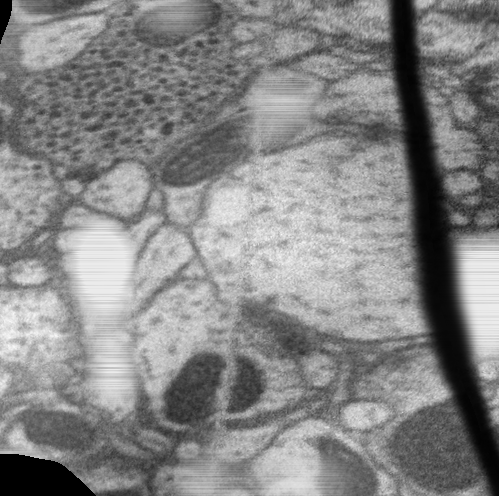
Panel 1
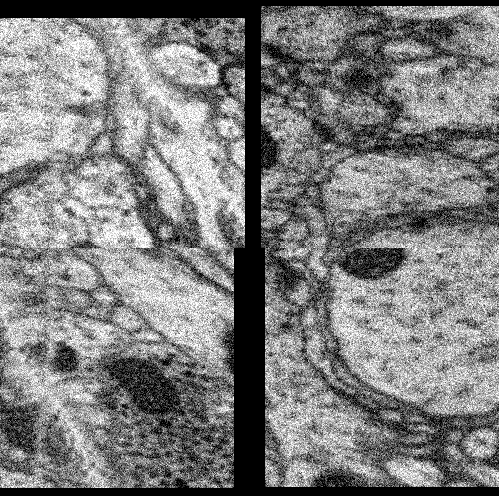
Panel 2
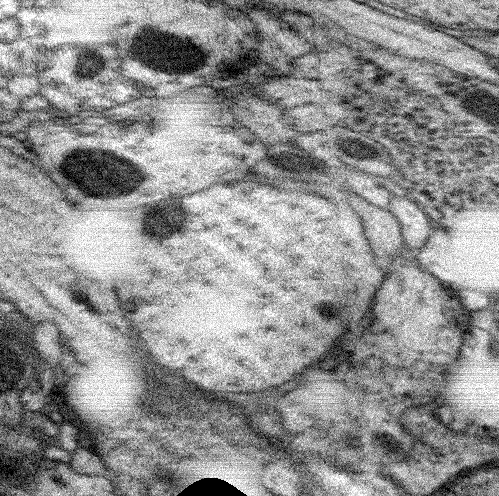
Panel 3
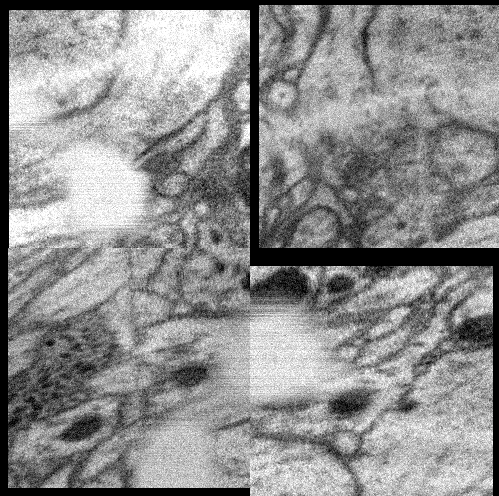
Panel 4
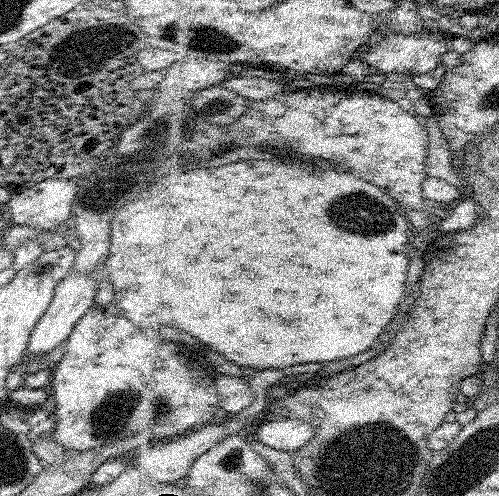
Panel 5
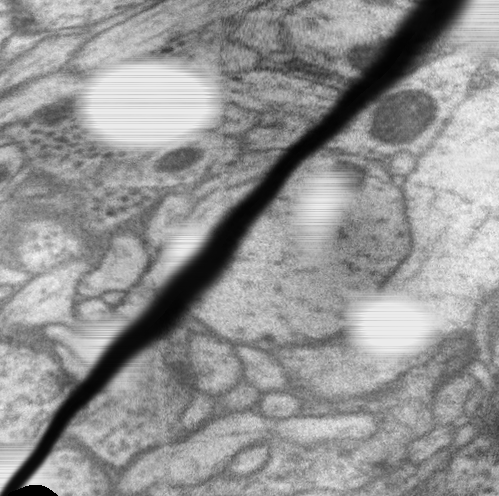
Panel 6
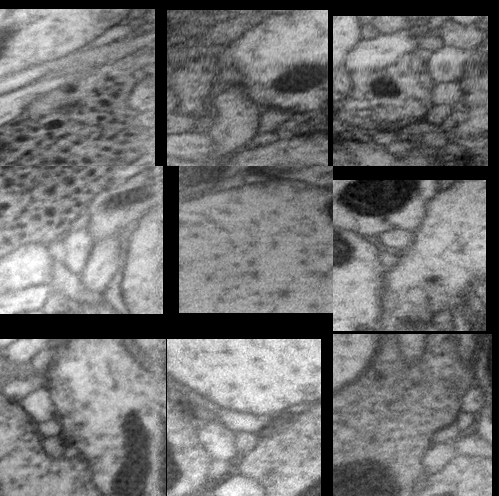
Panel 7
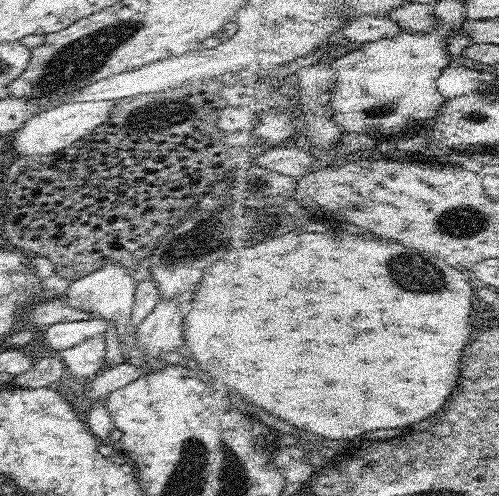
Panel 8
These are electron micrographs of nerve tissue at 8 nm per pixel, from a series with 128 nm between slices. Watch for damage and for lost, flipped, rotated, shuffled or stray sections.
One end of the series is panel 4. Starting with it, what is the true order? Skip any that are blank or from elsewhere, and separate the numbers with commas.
4, 6, 3, 7, 8, 1, 5, 2

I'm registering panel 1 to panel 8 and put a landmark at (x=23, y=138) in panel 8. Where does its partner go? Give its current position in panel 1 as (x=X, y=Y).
(x=39, y=45)

